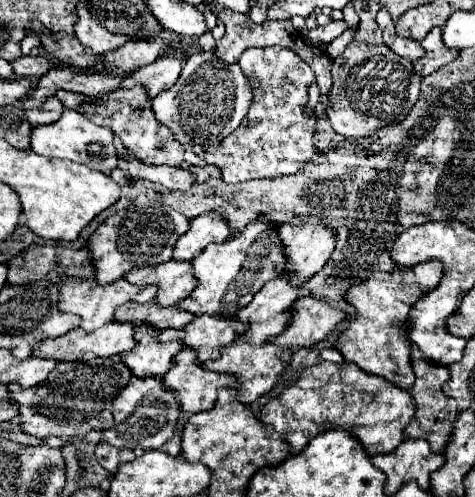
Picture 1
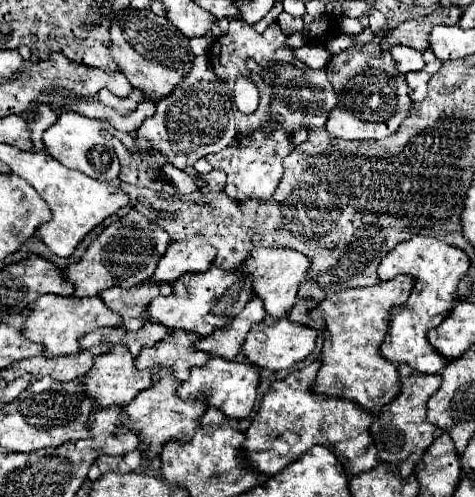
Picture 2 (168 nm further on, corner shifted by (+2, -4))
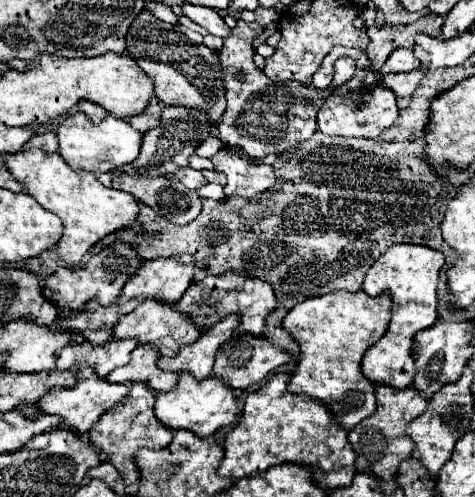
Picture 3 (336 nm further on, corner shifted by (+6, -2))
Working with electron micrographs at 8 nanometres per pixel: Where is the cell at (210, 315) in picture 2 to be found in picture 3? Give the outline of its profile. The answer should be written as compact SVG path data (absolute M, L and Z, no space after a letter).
M142 301L132 313L120 317L116 327L112 327L114 339L136 339L140 345L154 345L162 357L176 357L182 347L194 343L194 339L200 335L202 331L198 331L194 323L186 319L186 315L174 311L174 307L158 307L158 303L150 301Z

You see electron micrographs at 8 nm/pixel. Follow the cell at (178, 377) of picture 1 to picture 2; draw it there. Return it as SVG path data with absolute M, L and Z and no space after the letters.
M160 369L154 375L154 385L142 393L138 393L138 397L126 405L122 411L122 425L136 431L140 437L140 443L148 443L148 455L154 457L162 451L164 443L168 441L178 441L178 439L186 439L192 437L198 427L200 427L200 419L206 413L208 405L202 399L182 399L176 395L176 389L180 387L180 379L176 379L174 369Z

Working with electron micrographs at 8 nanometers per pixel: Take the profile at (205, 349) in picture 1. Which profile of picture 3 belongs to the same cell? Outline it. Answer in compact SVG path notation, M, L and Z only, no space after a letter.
M136 347L130 355L130 361L126 365L114 369L112 373L108 373L106 379L110 383L126 383L126 381L144 383L156 393L166 393L172 387L176 387L178 375L160 371L156 365L158 357L160 355L154 355L154 351L150 351L150 347Z

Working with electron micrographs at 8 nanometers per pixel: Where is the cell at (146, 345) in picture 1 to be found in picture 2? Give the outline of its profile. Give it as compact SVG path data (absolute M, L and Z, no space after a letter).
M114 345L108 353L104 355L98 355L96 357L96 363L94 363L94 369L90 369L90 373L86 377L86 395L94 397L98 401L100 407L110 407L114 403L118 405L128 405L140 391L144 389L150 389L152 385L152 377L158 373L158 365L154 365L152 369L136 369L134 365L134 357L126 351L126 345Z

